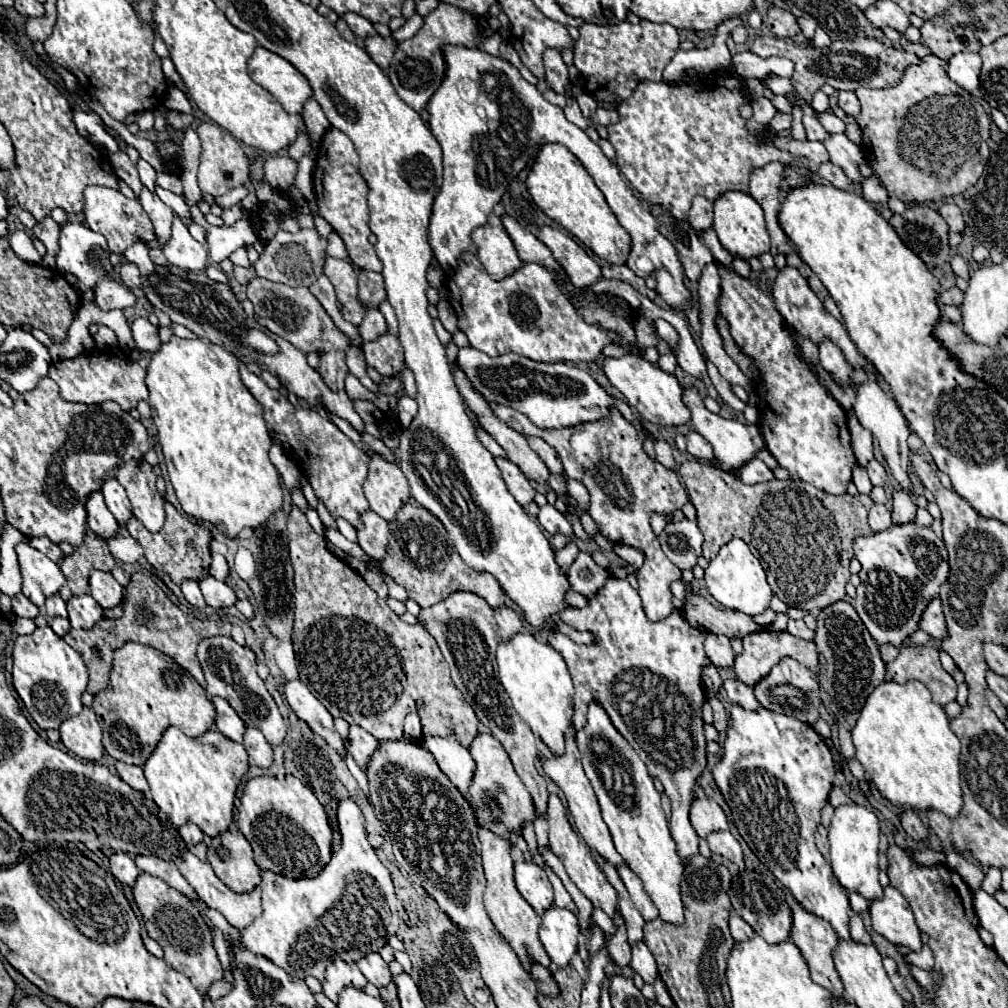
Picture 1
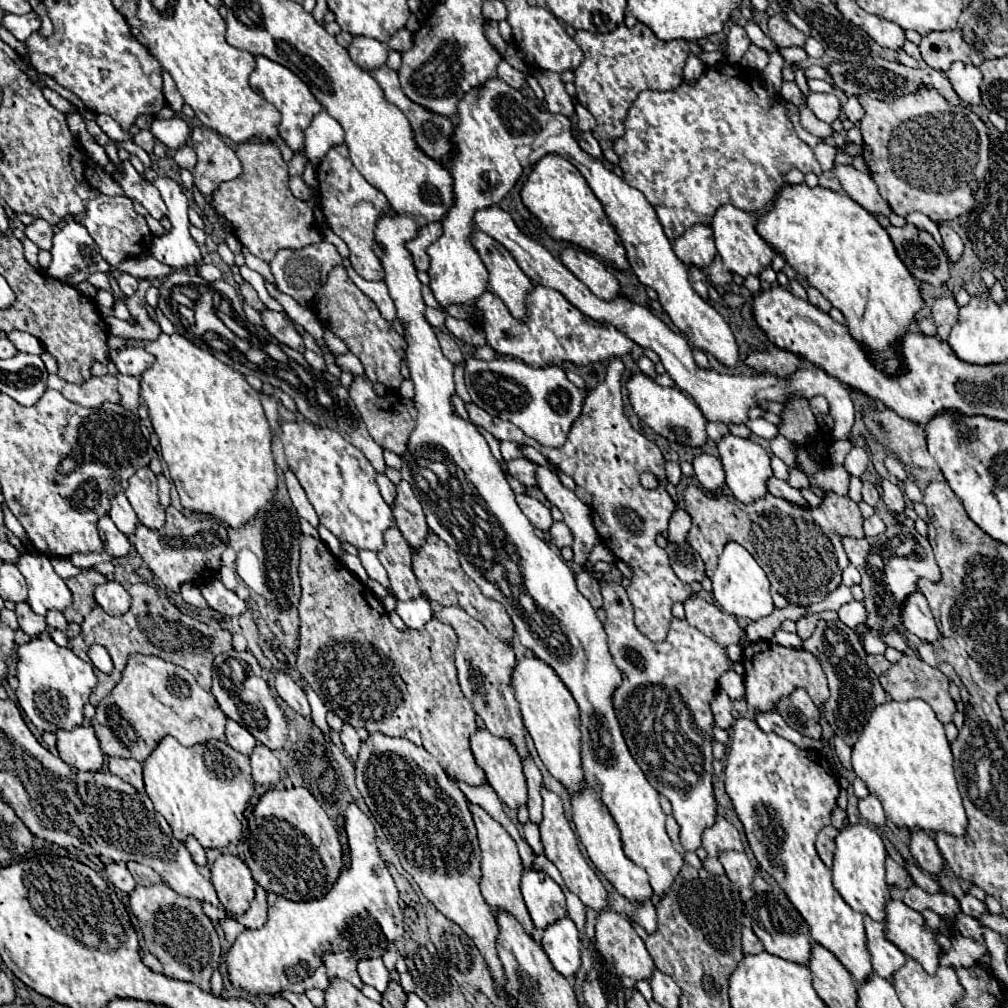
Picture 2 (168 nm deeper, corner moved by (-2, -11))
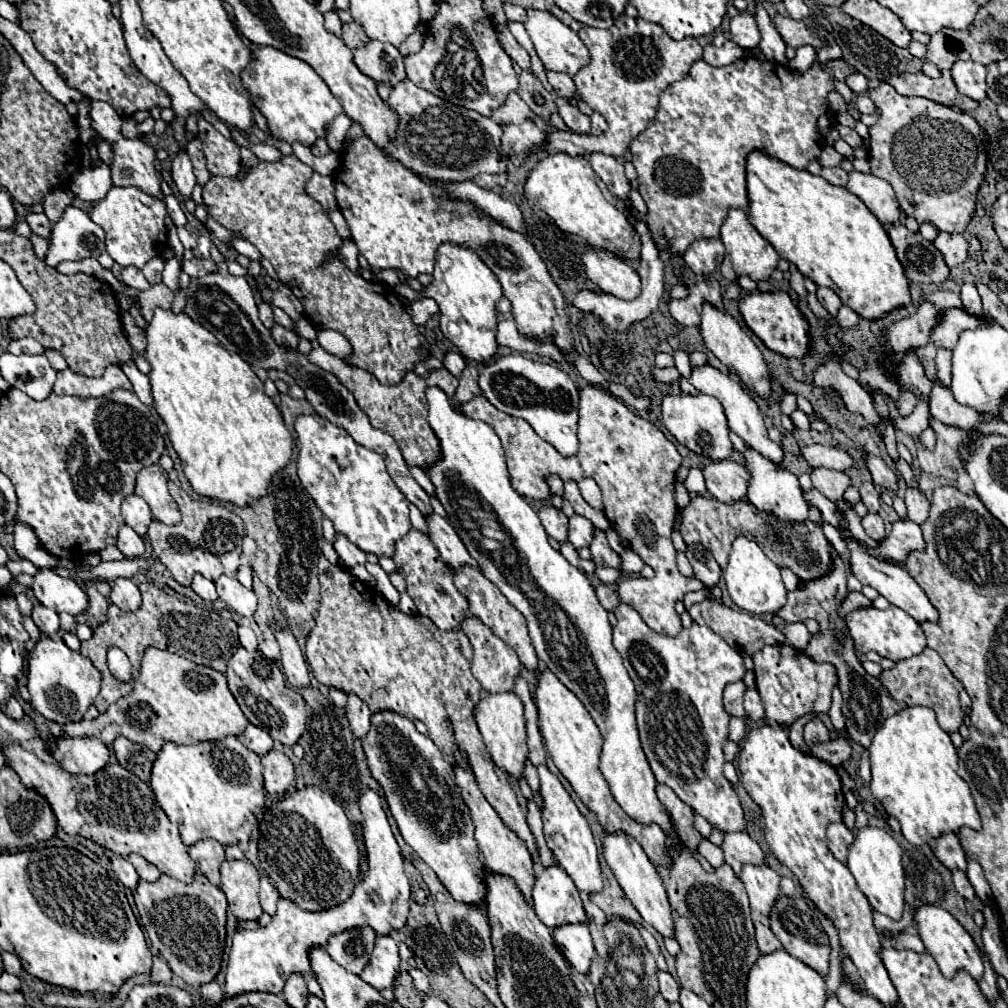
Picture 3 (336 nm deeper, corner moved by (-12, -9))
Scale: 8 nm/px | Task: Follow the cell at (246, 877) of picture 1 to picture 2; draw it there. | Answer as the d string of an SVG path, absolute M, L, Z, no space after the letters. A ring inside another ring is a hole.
M222 854L210 868L212 884L220 902L232 914L244 914L254 900L256 882L250 868L234 854Z

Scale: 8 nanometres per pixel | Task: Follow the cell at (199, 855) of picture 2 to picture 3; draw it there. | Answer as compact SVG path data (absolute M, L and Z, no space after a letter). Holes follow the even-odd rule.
M200 840L188 848L190 858L194 860L198 872L202 872L212 884L220 886L220 864L226 860L224 846L216 840Z

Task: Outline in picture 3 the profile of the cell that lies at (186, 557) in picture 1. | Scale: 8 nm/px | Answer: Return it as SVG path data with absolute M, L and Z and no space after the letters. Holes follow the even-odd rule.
M170 482L170 494L180 506L182 522L174 526L166 526L158 520L152 520L148 528L148 538L158 560L172 572L174 580L182 586L192 584L192 576L200 572L202 576L216 580L218 576L236 576L242 554L242 538L244 538L244 522L242 518L226 508L220 502L200 502L190 498L176 482Z

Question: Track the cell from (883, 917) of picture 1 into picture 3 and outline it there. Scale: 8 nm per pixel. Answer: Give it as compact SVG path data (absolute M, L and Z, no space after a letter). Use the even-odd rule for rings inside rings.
M924 906L916 910L916 922L918 922L918 934L922 938L922 942L926 944L928 952L932 954L932 958L938 962L942 974L946 978L954 978L954 974L958 970L966 970L974 980L982 978L984 972L984 964L982 964L982 956L978 946L974 944L972 936L964 930L964 926L944 908L940 906Z

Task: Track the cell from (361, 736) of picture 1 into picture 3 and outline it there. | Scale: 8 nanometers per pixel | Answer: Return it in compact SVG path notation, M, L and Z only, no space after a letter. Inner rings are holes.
M348 694L346 716L350 720L350 728L352 728L354 736L356 738L364 738L366 732L370 730L370 716L372 716L368 704L364 704L364 700L360 700L358 696Z

